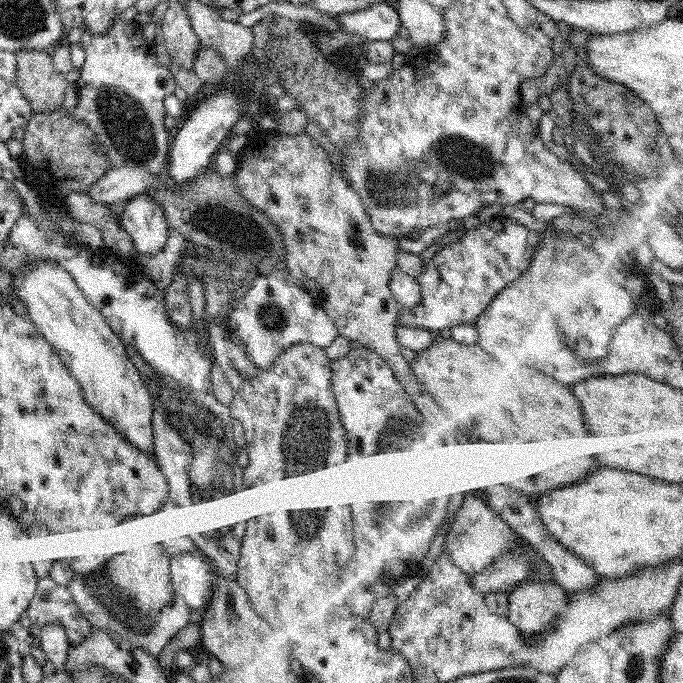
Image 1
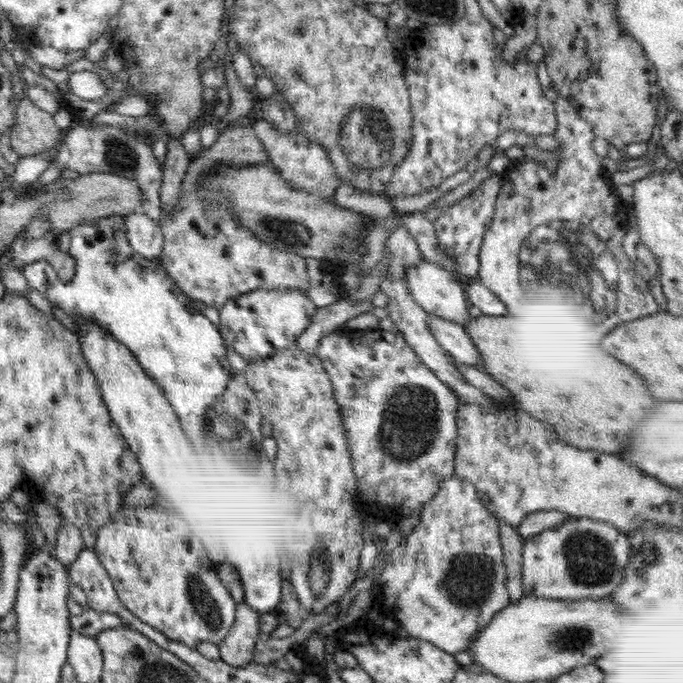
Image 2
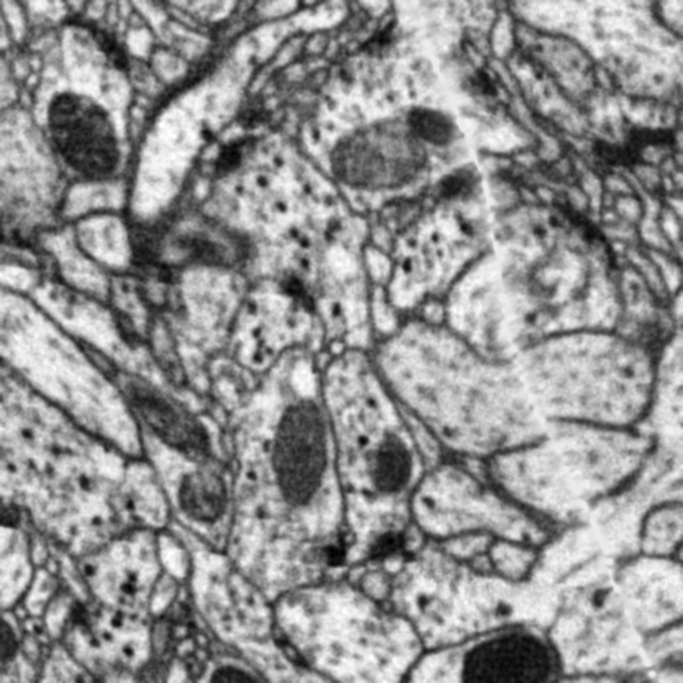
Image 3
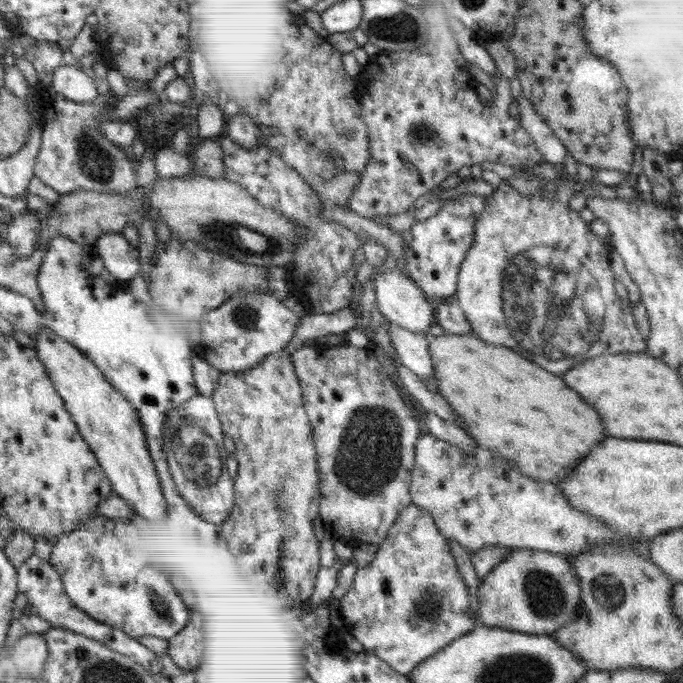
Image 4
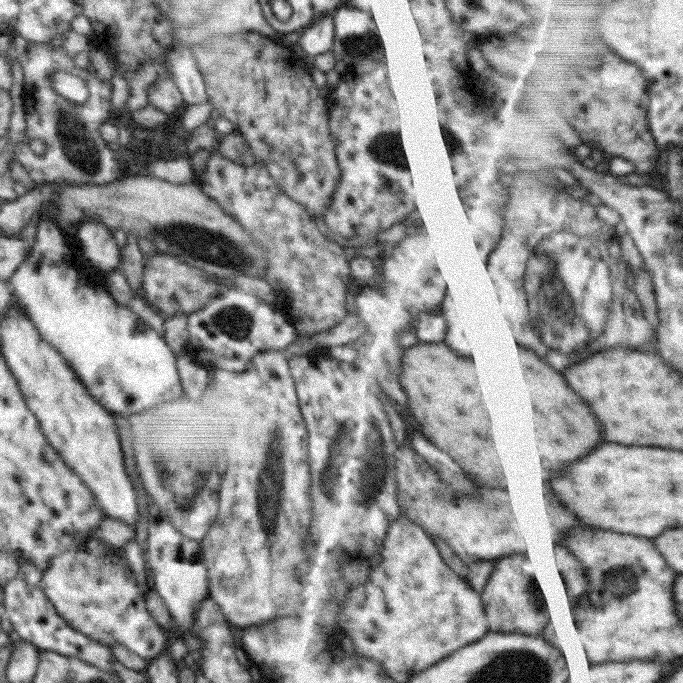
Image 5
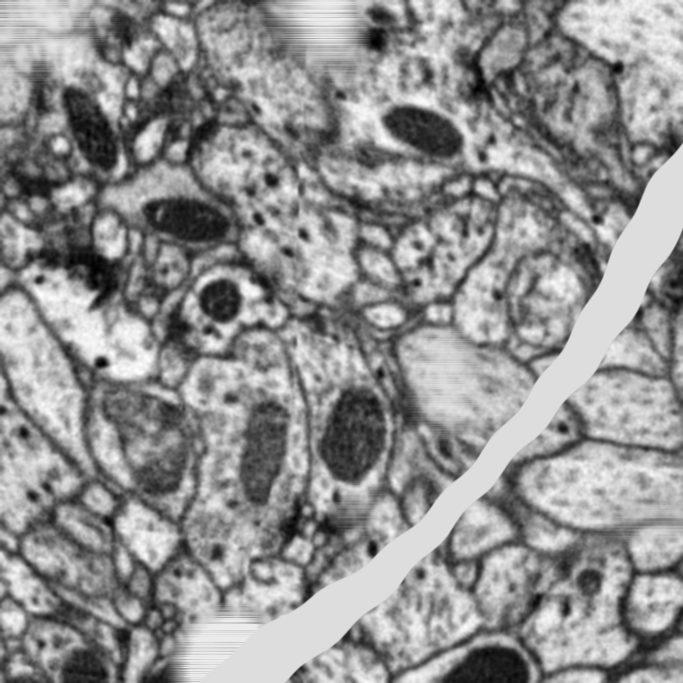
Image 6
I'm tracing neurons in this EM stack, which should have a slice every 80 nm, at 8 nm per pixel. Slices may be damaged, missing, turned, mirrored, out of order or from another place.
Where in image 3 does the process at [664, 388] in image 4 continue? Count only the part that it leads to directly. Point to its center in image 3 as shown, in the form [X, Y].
[592, 377]

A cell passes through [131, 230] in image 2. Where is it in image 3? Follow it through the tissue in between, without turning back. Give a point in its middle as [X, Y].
[105, 238]

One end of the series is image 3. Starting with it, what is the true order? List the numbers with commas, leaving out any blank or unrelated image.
3, 1, 6, 5, 4, 2

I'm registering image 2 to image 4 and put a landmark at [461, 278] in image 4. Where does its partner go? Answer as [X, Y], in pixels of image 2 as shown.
[483, 258]

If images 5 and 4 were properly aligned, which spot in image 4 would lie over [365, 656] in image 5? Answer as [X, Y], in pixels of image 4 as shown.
[368, 642]

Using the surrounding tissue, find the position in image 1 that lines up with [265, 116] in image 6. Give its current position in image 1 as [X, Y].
[325, 132]

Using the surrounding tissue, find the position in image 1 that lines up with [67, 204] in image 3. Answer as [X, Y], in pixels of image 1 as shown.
[113, 182]

